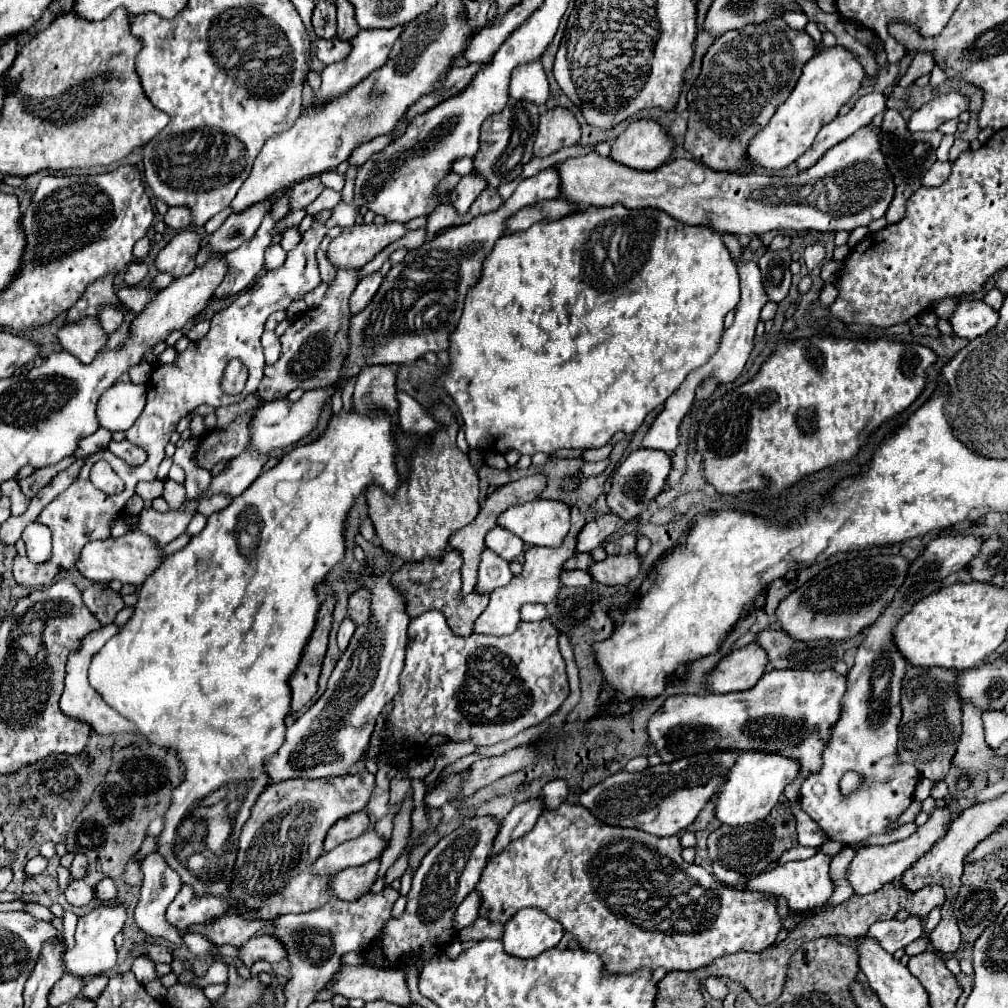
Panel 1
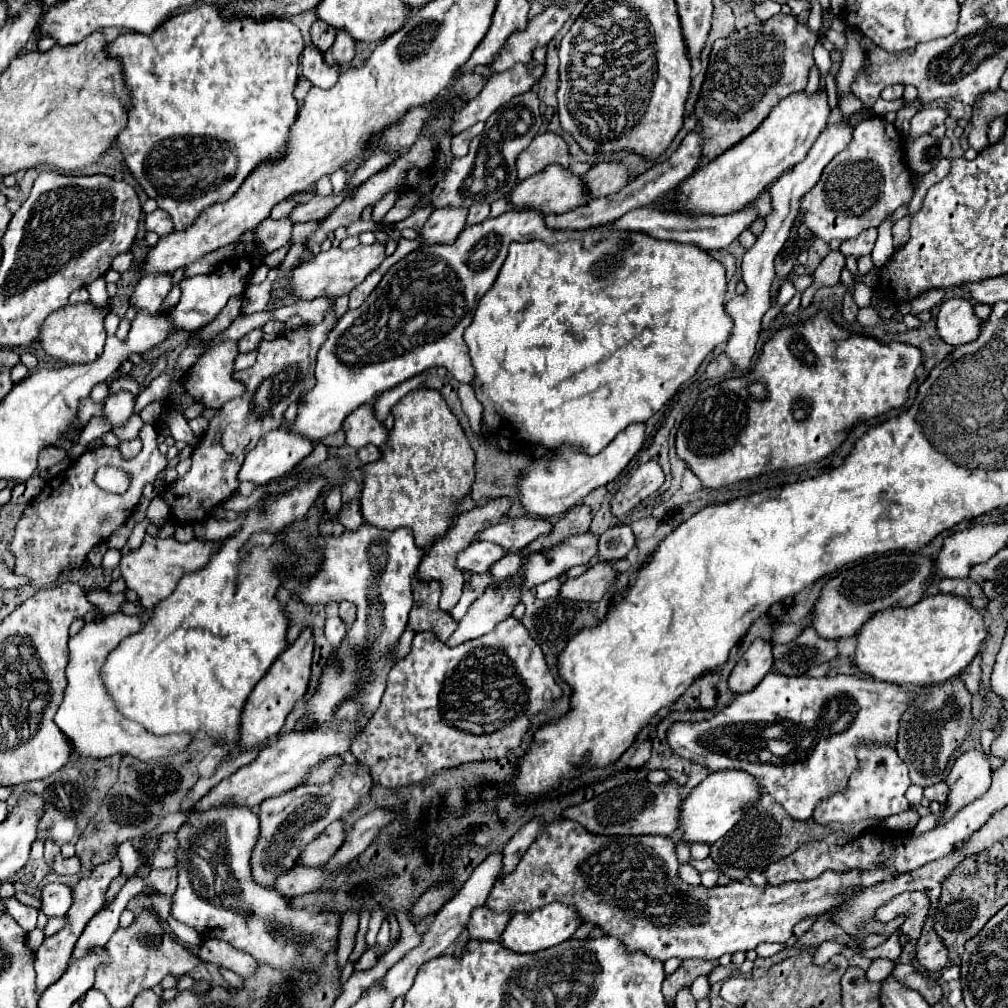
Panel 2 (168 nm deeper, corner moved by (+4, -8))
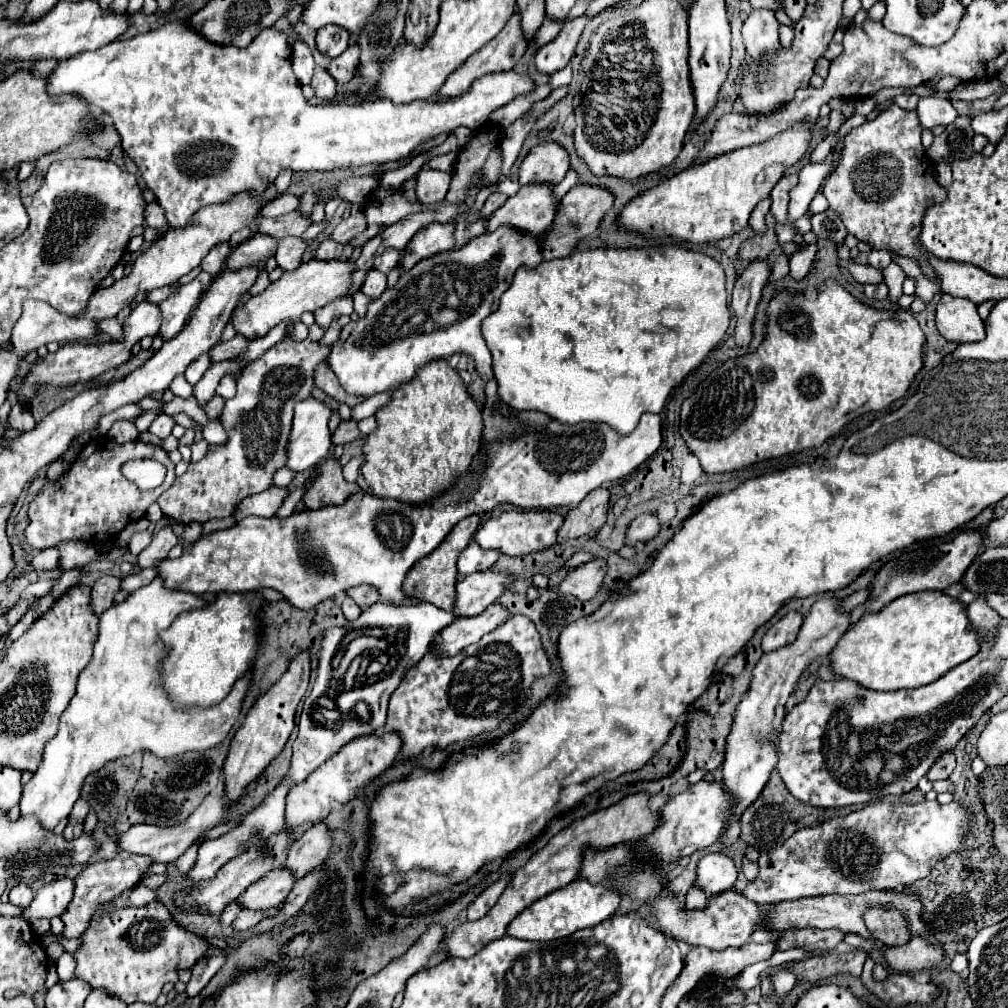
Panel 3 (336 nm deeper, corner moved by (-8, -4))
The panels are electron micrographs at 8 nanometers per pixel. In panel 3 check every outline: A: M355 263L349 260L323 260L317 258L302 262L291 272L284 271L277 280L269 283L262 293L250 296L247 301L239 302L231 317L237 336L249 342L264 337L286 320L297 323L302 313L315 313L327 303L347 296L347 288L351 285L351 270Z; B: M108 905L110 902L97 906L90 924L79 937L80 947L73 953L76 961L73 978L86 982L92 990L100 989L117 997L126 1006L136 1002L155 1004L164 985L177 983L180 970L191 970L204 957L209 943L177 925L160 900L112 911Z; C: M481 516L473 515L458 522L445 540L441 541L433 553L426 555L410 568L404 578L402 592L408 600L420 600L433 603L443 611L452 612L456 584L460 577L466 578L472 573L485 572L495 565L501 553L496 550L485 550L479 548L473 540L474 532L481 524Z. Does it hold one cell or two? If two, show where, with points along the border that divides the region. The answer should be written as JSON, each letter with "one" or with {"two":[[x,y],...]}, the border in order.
{"A":"one","B":"one","C":{"two":[[472,539],[457,556],[456,568],[460,576]]}}

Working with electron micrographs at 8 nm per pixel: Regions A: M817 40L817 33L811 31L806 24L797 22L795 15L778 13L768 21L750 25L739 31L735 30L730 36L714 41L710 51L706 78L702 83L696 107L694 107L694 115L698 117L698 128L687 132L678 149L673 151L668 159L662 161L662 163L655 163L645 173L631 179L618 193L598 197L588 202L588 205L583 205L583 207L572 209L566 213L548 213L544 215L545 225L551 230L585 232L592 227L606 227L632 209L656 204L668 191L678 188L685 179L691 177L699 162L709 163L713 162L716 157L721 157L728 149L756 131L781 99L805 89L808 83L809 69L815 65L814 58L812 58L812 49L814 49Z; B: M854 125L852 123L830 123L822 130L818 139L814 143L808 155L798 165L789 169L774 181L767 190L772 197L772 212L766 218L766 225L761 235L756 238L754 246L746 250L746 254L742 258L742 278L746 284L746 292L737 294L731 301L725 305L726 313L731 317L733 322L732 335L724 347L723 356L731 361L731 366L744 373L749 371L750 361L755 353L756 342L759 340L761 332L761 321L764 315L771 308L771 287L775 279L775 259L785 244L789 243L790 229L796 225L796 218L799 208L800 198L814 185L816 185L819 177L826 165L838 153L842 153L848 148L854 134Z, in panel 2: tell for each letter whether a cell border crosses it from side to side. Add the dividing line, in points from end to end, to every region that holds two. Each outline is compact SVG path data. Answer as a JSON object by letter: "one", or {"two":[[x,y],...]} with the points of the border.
{"A":{"two":[[698,128],[701,140],[701,161]]},"B":"one"}

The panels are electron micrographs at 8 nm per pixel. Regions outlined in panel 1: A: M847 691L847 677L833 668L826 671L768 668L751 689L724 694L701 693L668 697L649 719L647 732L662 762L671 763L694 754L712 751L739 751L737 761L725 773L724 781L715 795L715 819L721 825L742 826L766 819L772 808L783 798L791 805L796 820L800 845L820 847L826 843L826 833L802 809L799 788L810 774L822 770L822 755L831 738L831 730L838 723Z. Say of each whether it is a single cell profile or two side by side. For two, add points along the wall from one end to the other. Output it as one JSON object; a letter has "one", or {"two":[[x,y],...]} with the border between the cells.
{"A":{"two":[[739,752],[776,752],[791,757],[797,763],[797,774],[783,789],[782,798]]}}

